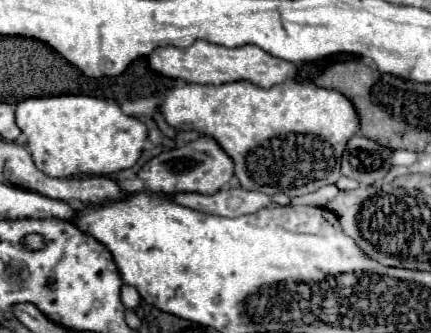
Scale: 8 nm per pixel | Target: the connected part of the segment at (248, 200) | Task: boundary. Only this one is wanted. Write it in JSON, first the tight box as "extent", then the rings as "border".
{"extent":[171,189,269,217],"border":[[[221,189],[213,195],[199,195],[199,193],[177,193],[171,197],[183,207],[203,211],[209,215],[223,215],[223,217],[237,217],[245,213],[255,213],[261,207],[269,205],[269,197],[245,191],[245,189]]]}

